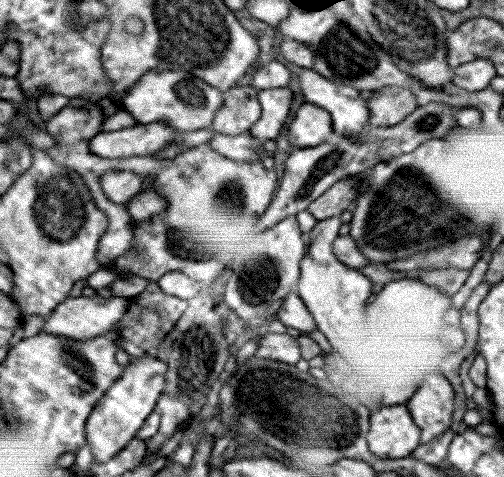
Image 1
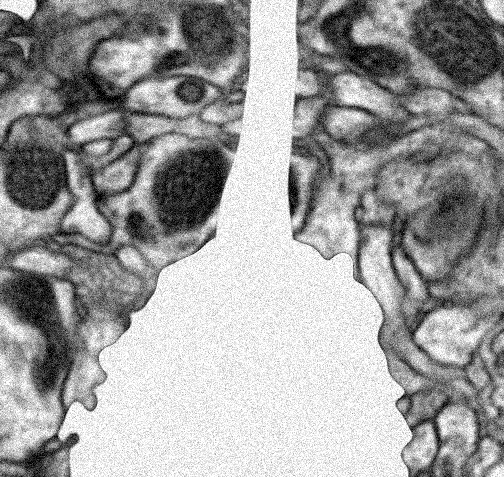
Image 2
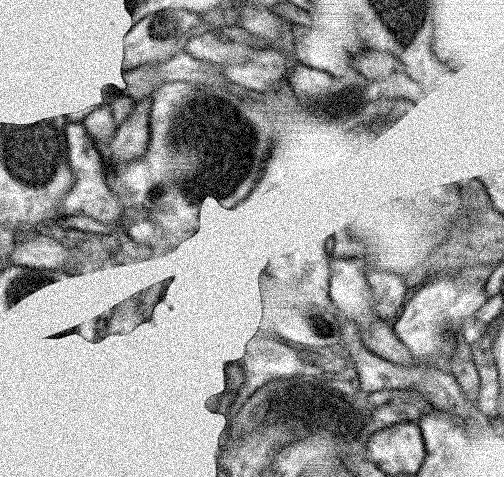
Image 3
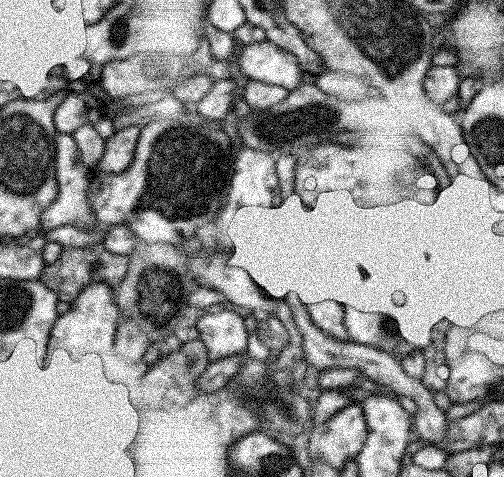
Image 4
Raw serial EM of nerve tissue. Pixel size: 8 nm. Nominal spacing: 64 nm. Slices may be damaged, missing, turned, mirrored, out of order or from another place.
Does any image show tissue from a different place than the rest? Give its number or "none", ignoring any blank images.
none

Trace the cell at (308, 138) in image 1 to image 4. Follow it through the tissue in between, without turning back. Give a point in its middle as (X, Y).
(261, 96)

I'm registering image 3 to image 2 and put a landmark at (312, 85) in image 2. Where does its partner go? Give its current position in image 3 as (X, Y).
(286, 37)

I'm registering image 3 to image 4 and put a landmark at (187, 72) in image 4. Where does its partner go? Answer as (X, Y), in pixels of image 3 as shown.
(201, 25)

